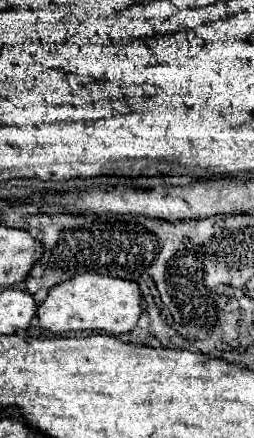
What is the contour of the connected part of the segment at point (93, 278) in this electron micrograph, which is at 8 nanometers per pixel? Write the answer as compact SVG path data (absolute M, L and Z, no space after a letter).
M81 273L49 291L47 299L39 305L39 327L51 333L107 331L111 335L125 335L135 329L145 311L141 301L143 295L137 281L99 273Z

